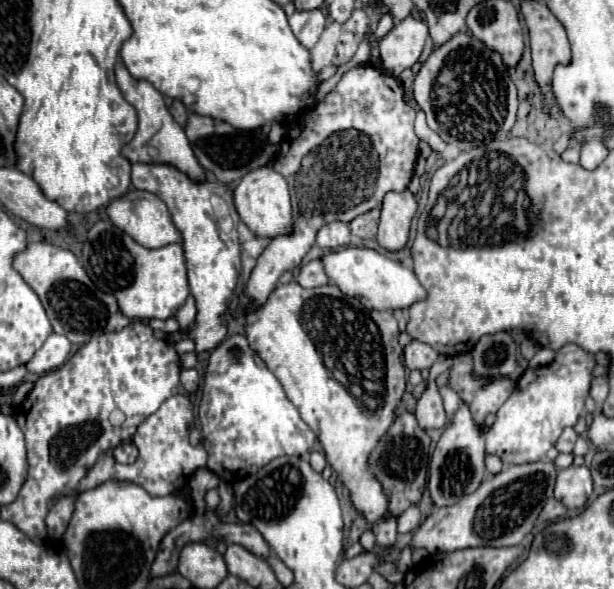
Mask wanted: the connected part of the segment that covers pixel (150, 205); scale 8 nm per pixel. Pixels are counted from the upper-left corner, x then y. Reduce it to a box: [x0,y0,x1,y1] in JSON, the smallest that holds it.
[106,190,182,248]

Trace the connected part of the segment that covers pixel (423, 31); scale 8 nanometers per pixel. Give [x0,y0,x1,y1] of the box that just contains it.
[380,16,428,76]

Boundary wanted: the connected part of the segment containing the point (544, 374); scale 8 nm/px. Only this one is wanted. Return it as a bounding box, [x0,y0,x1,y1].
[486,344,594,464]

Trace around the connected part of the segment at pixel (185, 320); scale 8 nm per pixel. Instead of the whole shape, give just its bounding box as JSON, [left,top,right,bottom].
[176,296,196,330]

